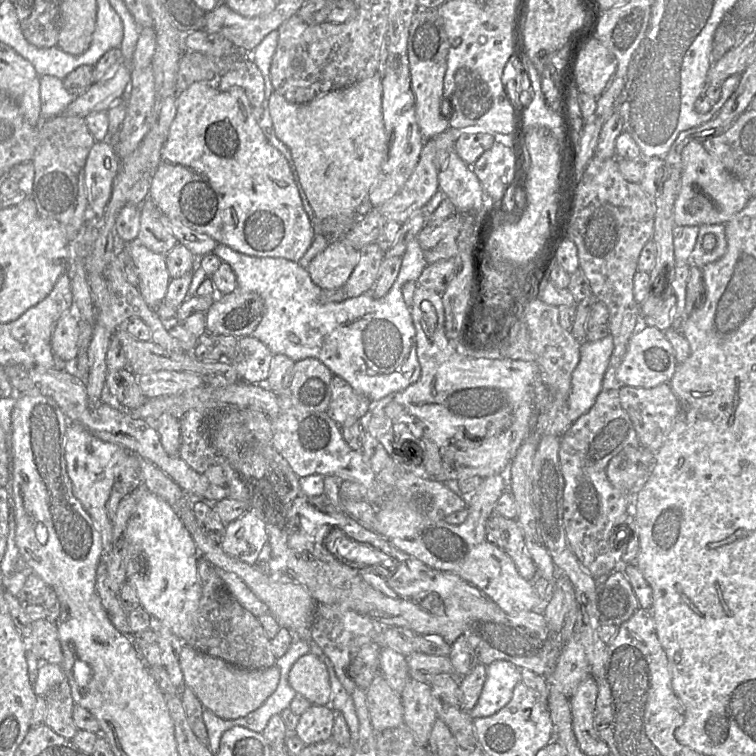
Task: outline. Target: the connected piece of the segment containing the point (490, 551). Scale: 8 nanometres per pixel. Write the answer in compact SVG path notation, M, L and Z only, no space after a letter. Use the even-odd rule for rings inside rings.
M499 474L495 476L490 476L483 478L482 483L480 486L472 493L468 499L468 516L467 519L459 525L453 525L447 523L445 520L432 520L415 509L413 509L405 500L404 498L398 494L395 490L393 490L393 494L390 496L390 498L387 498L377 509L376 509L376 521L375 521L375 531L379 535L383 536L387 540L389 540L397 549L413 556L414 558L418 559L419 561L423 562L427 566L440 570L440 571L446 571L446 572L451 572L454 574L457 574L460 576L462 579L465 581L469 582L470 584L476 586L479 588L481 591L483 591L487 596L489 596L504 612L510 615L517 615L519 613L525 612L525 611L535 611L535 612L544 612L546 609L546 604L548 601L542 600L539 598L537 593L535 592L534 589L534 584L533 582L530 582L526 579L524 579L520 573L517 570L517 567L513 560L497 545L494 543L490 542L487 539L487 534L486 534L486 522L487 520L493 515L496 503L499 499L499 497L502 495L502 493L507 489L507 481L506 481L506 474Z

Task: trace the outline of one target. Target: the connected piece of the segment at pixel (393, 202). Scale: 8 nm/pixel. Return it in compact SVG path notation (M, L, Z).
M449 128L433 139L426 140L420 153L418 163L409 179L403 187L389 200L377 208L377 211L389 221L396 221L403 224L413 212L421 209L434 196L439 189L438 170L435 165L435 158L438 150L454 149L454 145L461 135L461 131Z

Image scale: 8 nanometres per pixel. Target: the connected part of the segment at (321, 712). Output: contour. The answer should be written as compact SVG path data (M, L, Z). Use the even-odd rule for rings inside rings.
M312 704L300 716L295 733L306 746L326 741L332 737L334 721L330 707Z

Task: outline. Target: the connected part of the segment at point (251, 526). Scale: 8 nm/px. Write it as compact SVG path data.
M251 508L241 517L226 524L220 547L229 556L255 565L268 542L266 523L262 512Z

